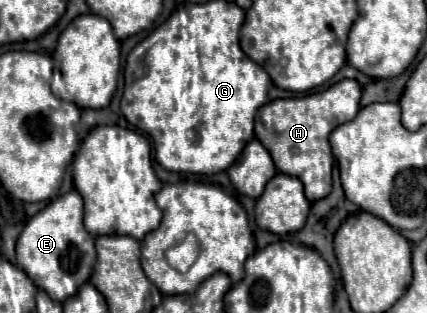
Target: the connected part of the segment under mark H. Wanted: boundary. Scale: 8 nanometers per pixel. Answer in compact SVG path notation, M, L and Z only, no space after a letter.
M342 79L340 83L302 97L274 99L258 109L254 119L256 139L266 145L272 161L280 173L298 177L306 189L310 201L326 197L332 189L332 167L334 155L328 143L328 135L340 123L350 121L360 109L362 89L356 79Z

